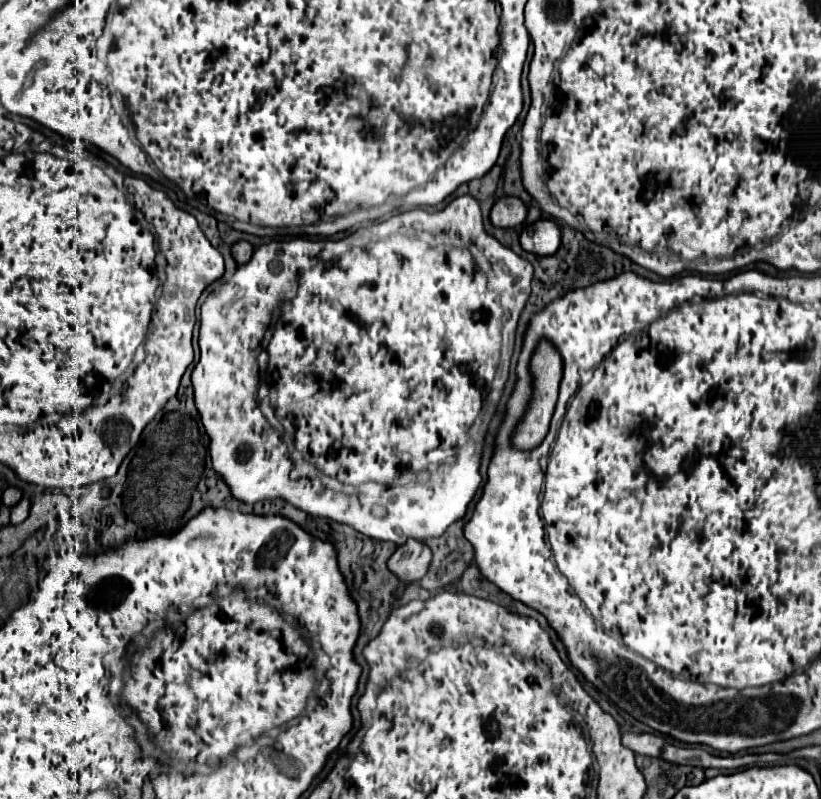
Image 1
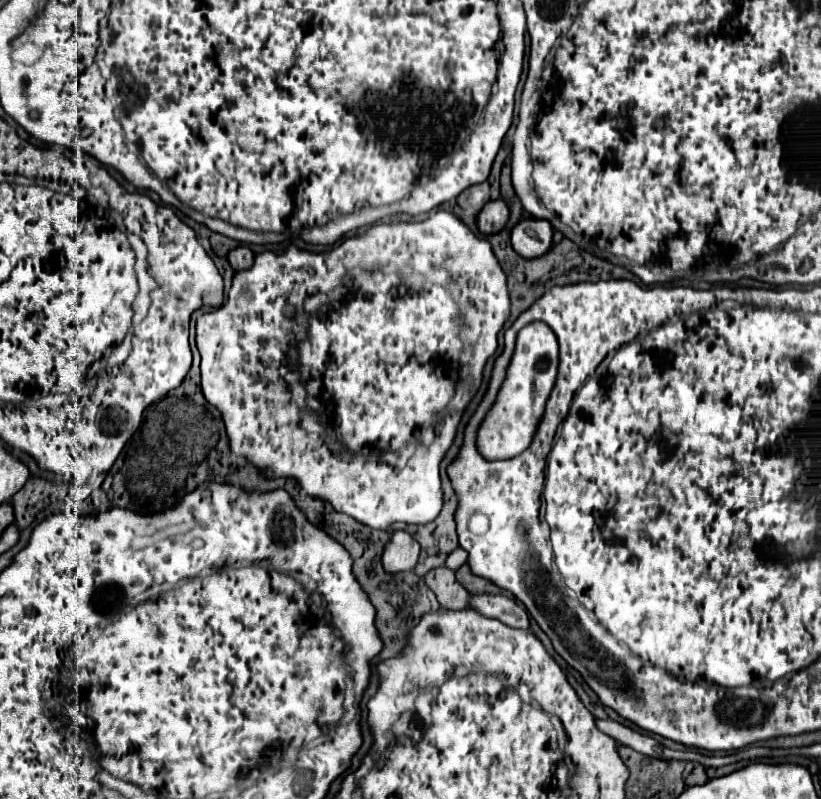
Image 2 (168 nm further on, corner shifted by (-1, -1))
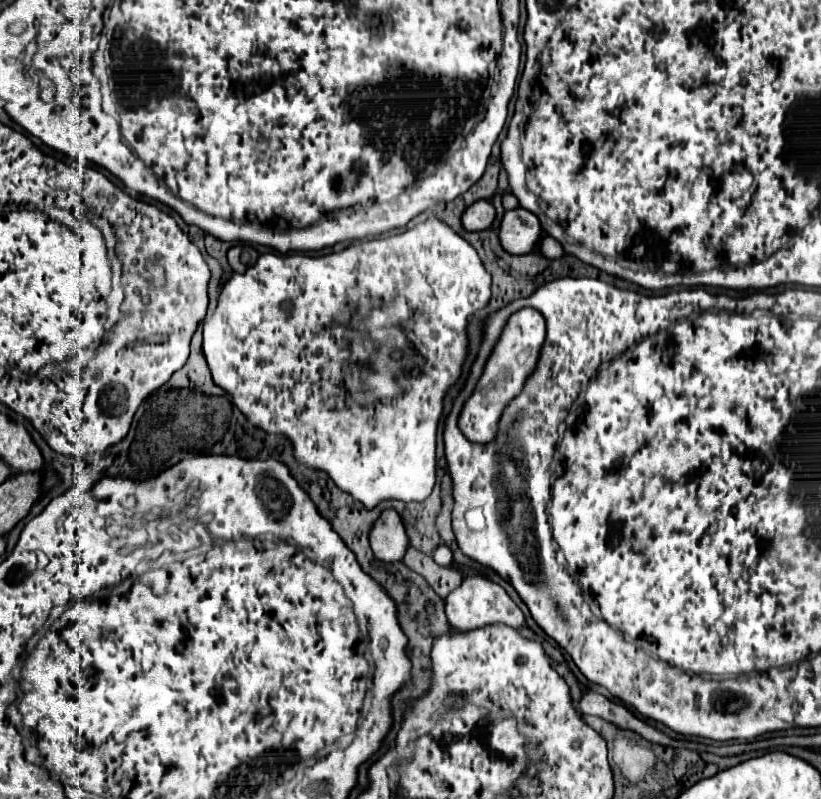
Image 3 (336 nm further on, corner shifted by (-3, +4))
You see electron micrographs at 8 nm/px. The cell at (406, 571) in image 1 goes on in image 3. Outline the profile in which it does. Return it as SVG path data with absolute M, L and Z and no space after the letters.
M394 510L382 512L370 532L370 546L374 556L382 562L400 562L404 558L410 540L400 516Z

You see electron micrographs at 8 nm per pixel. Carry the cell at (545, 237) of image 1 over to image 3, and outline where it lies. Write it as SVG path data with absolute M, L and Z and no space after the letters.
M516 208L504 214L500 224L500 242L510 254L530 254L536 250L542 238L540 220L524 210Z

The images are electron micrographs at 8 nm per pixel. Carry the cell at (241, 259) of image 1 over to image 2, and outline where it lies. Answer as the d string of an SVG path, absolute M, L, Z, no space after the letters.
M236 247L228 253L228 261L232 265L234 271L244 271L248 267L252 267L254 263L254 253L248 247Z

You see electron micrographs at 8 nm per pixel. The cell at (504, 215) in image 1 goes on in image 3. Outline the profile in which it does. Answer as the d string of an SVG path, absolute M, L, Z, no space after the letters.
M478 200L472 206L468 206L466 212L462 214L462 226L470 232L486 230L492 226L494 218L496 218L496 208L488 200Z

